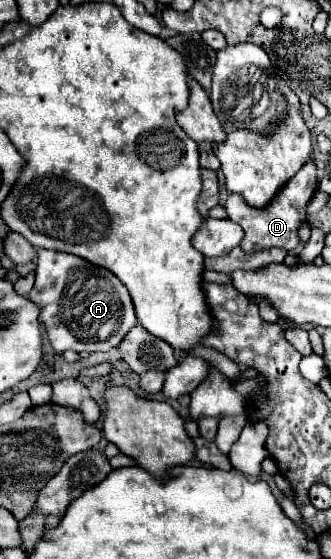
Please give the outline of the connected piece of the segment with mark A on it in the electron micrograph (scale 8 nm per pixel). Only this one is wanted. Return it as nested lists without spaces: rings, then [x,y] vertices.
[[[37,250],[35,286],[29,300],[39,304],[41,322],[59,354],[65,350],[107,352],[119,346],[121,338],[137,324],[129,292],[113,272],[59,250]]]

